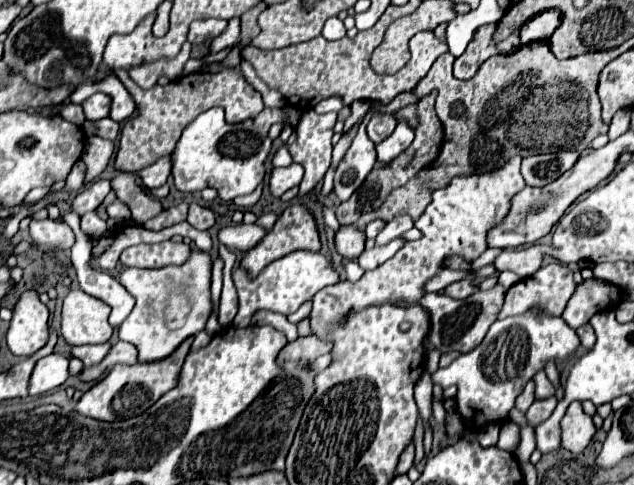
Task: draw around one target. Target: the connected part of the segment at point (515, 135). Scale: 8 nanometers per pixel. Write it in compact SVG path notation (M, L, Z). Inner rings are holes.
M529 44L513 54L489 58L467 82L453 78L453 56L443 53L413 94L421 96L431 90L437 90L435 112L443 124L443 144L437 160L405 186L393 190L381 208L361 216L357 228L363 230L373 220L389 222L397 214L409 214L417 220L431 202L431 192L445 186L445 176L495 170L515 154L555 152L561 148L559 138L571 138L571 148L581 150L595 136L607 132L607 124L601 120L599 96L589 92L589 84L529 84Z

